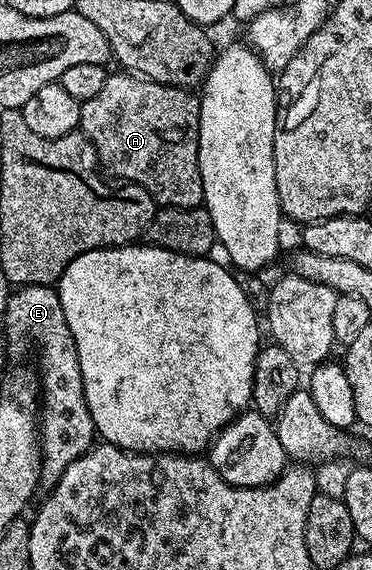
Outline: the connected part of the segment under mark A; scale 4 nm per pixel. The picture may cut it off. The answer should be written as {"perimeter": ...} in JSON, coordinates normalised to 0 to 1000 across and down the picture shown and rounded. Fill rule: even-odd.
{"perimeter":[[[339,123],[290,132],[282,151],[253,172],[212,186],[212,225],[255,260],[263,293],[323,318],[376,323],[417,349],[419,360],[452,365],[532,365],[546,358],[546,326],[535,296],[535,168],[500,154],[427,147]]]}

